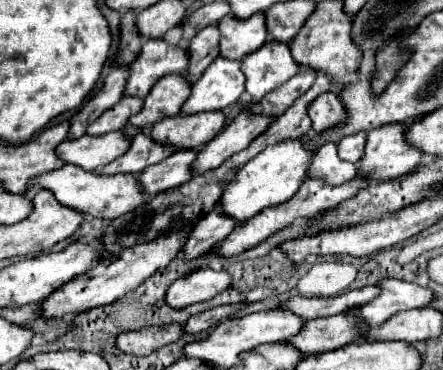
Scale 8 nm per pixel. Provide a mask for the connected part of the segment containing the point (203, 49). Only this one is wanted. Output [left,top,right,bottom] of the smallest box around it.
[184,25,220,83]

